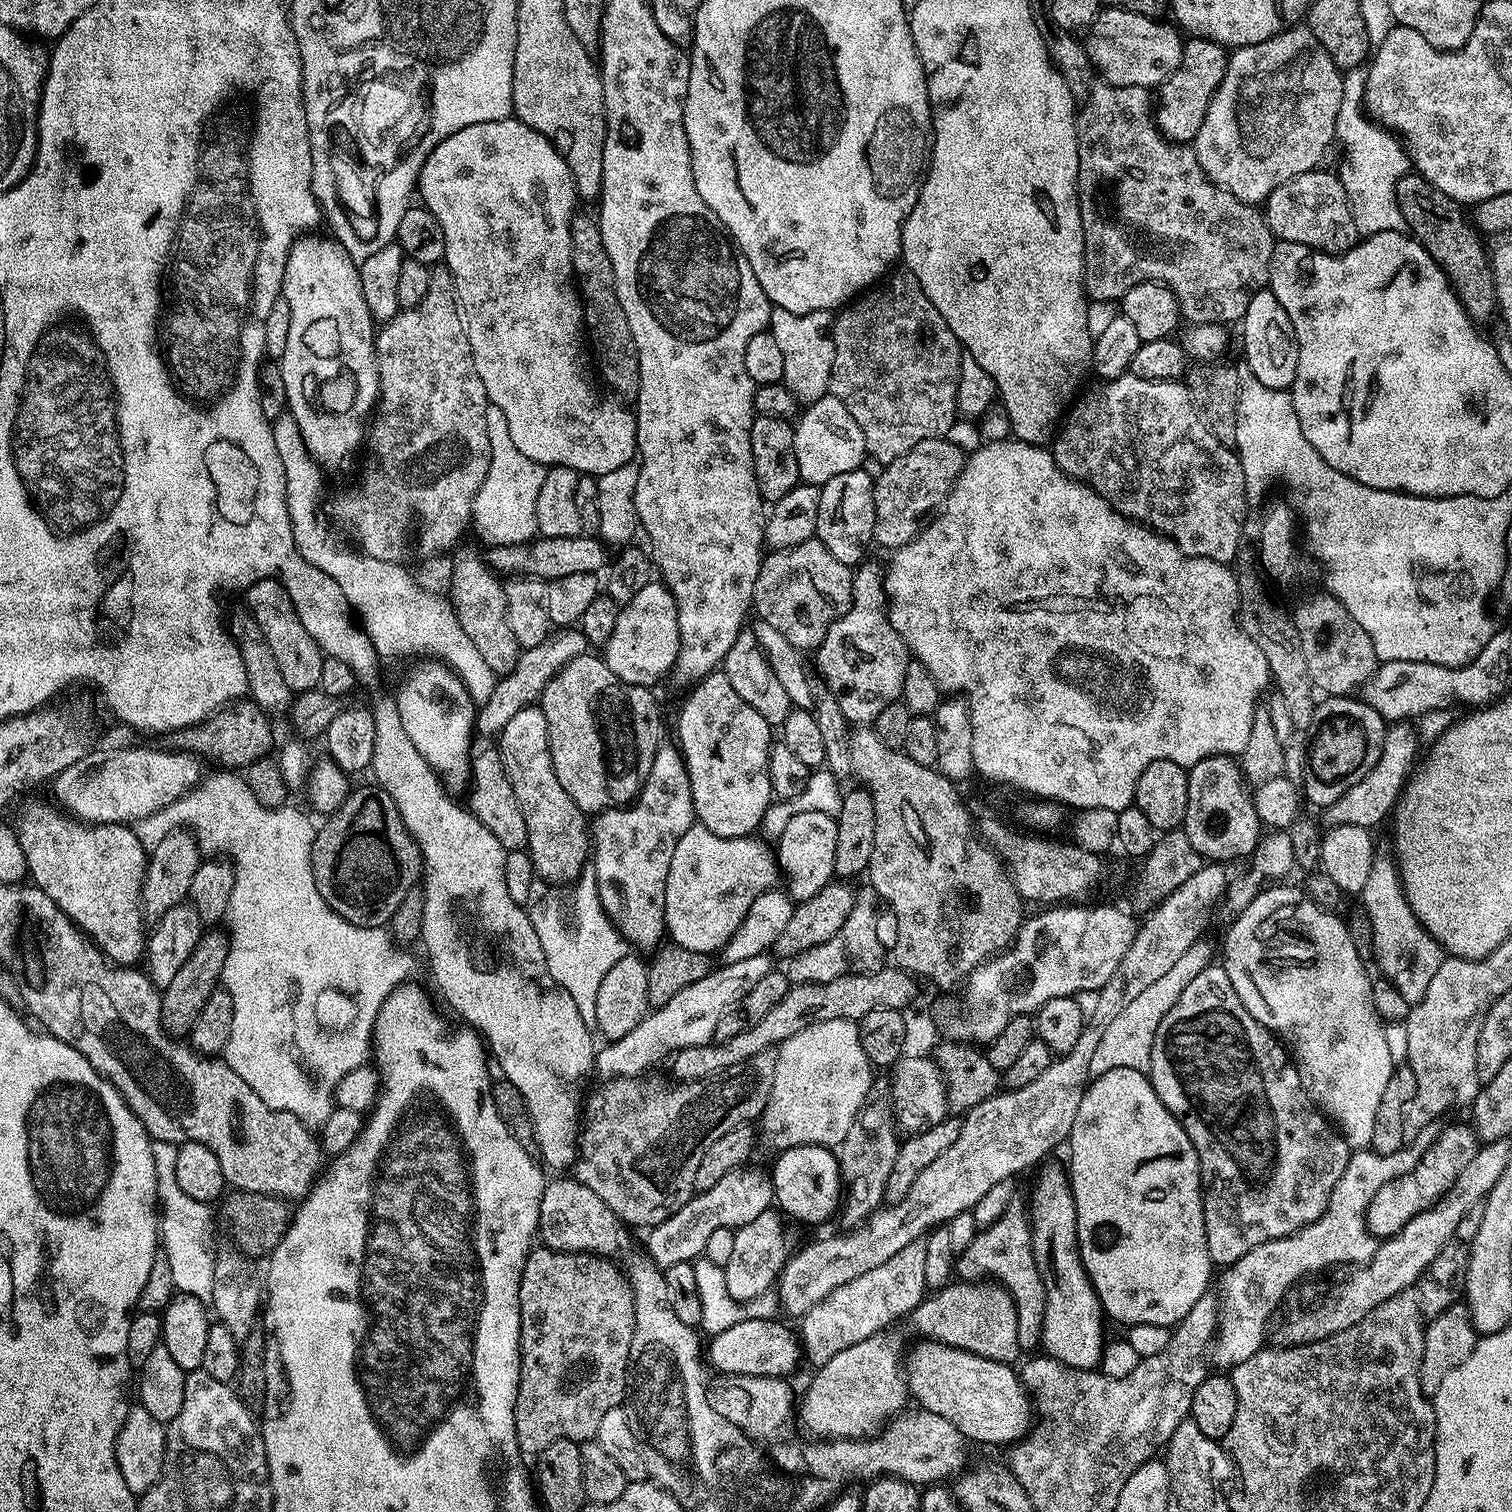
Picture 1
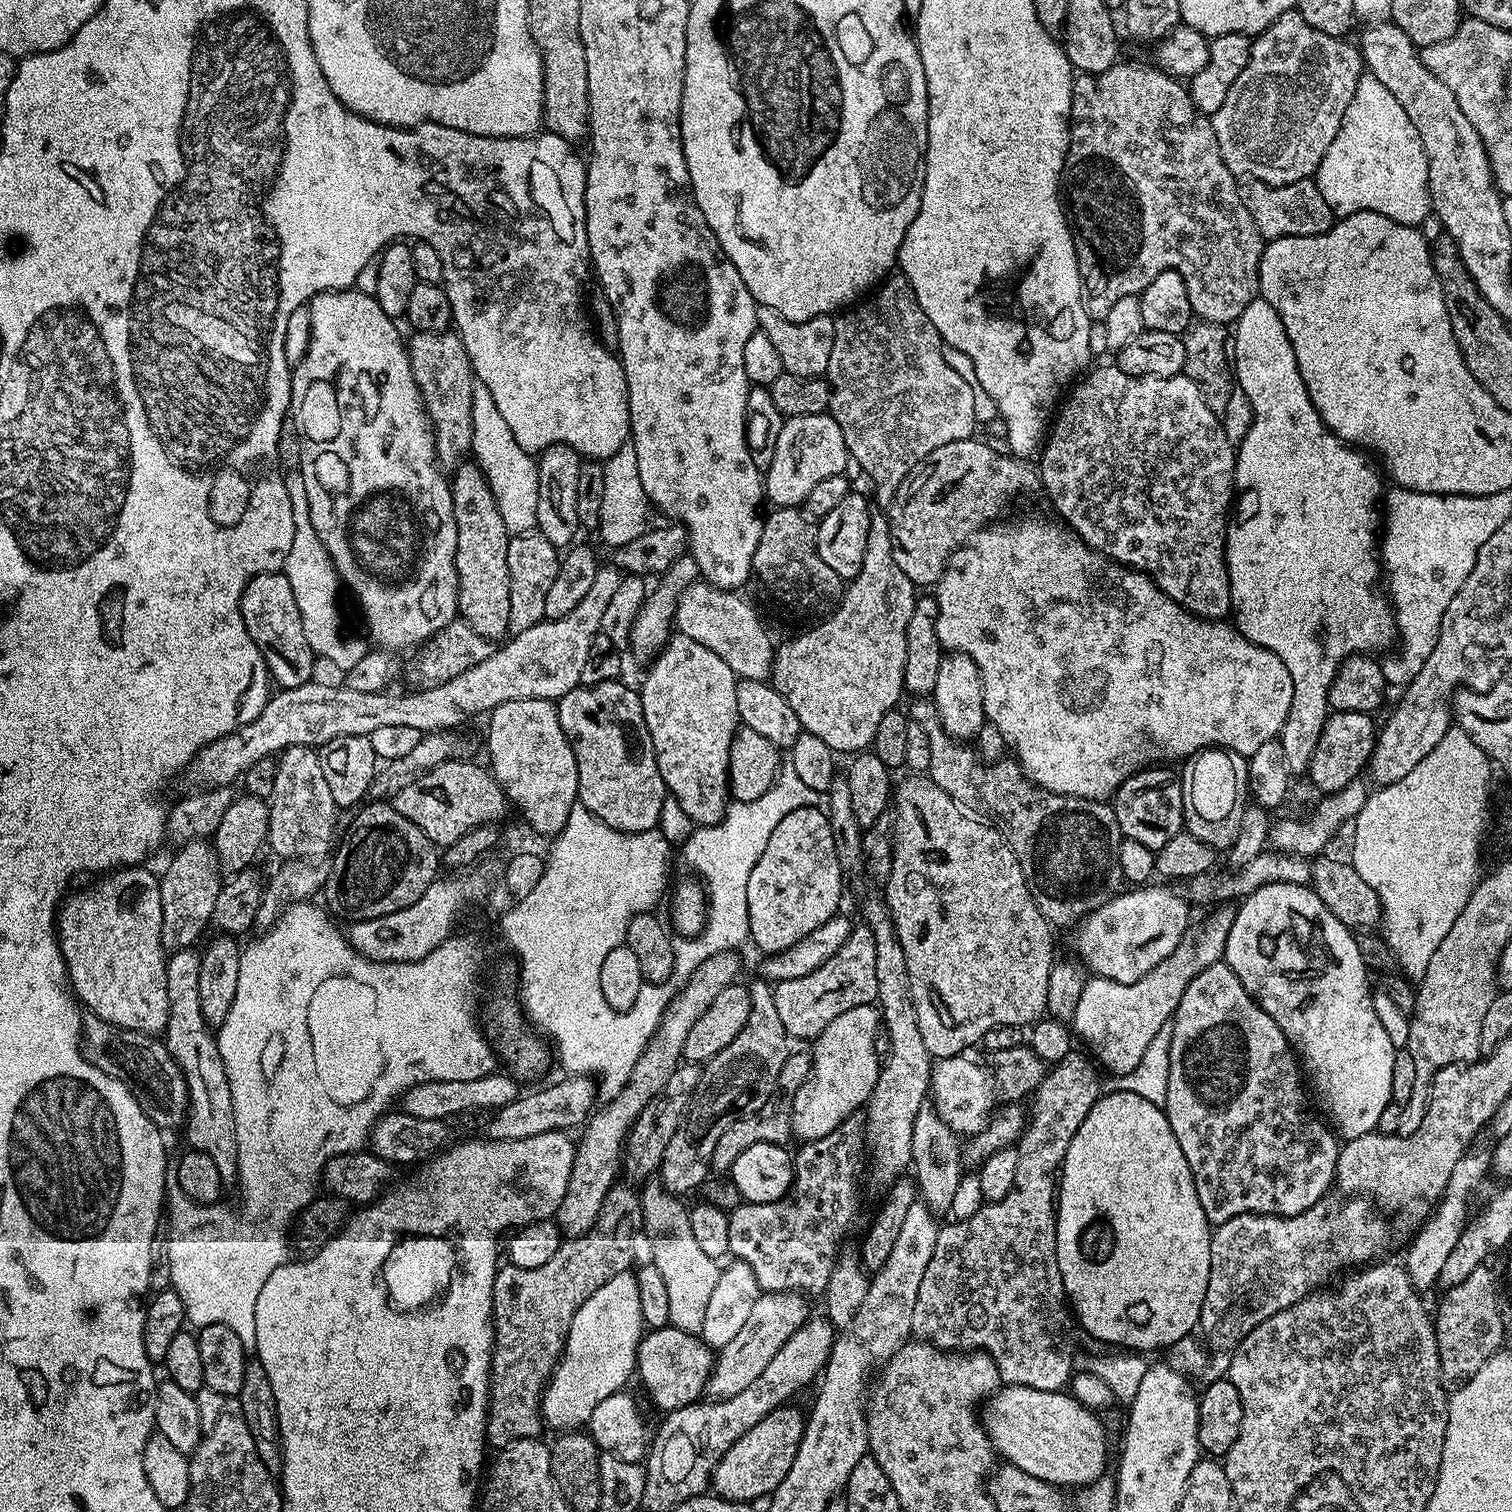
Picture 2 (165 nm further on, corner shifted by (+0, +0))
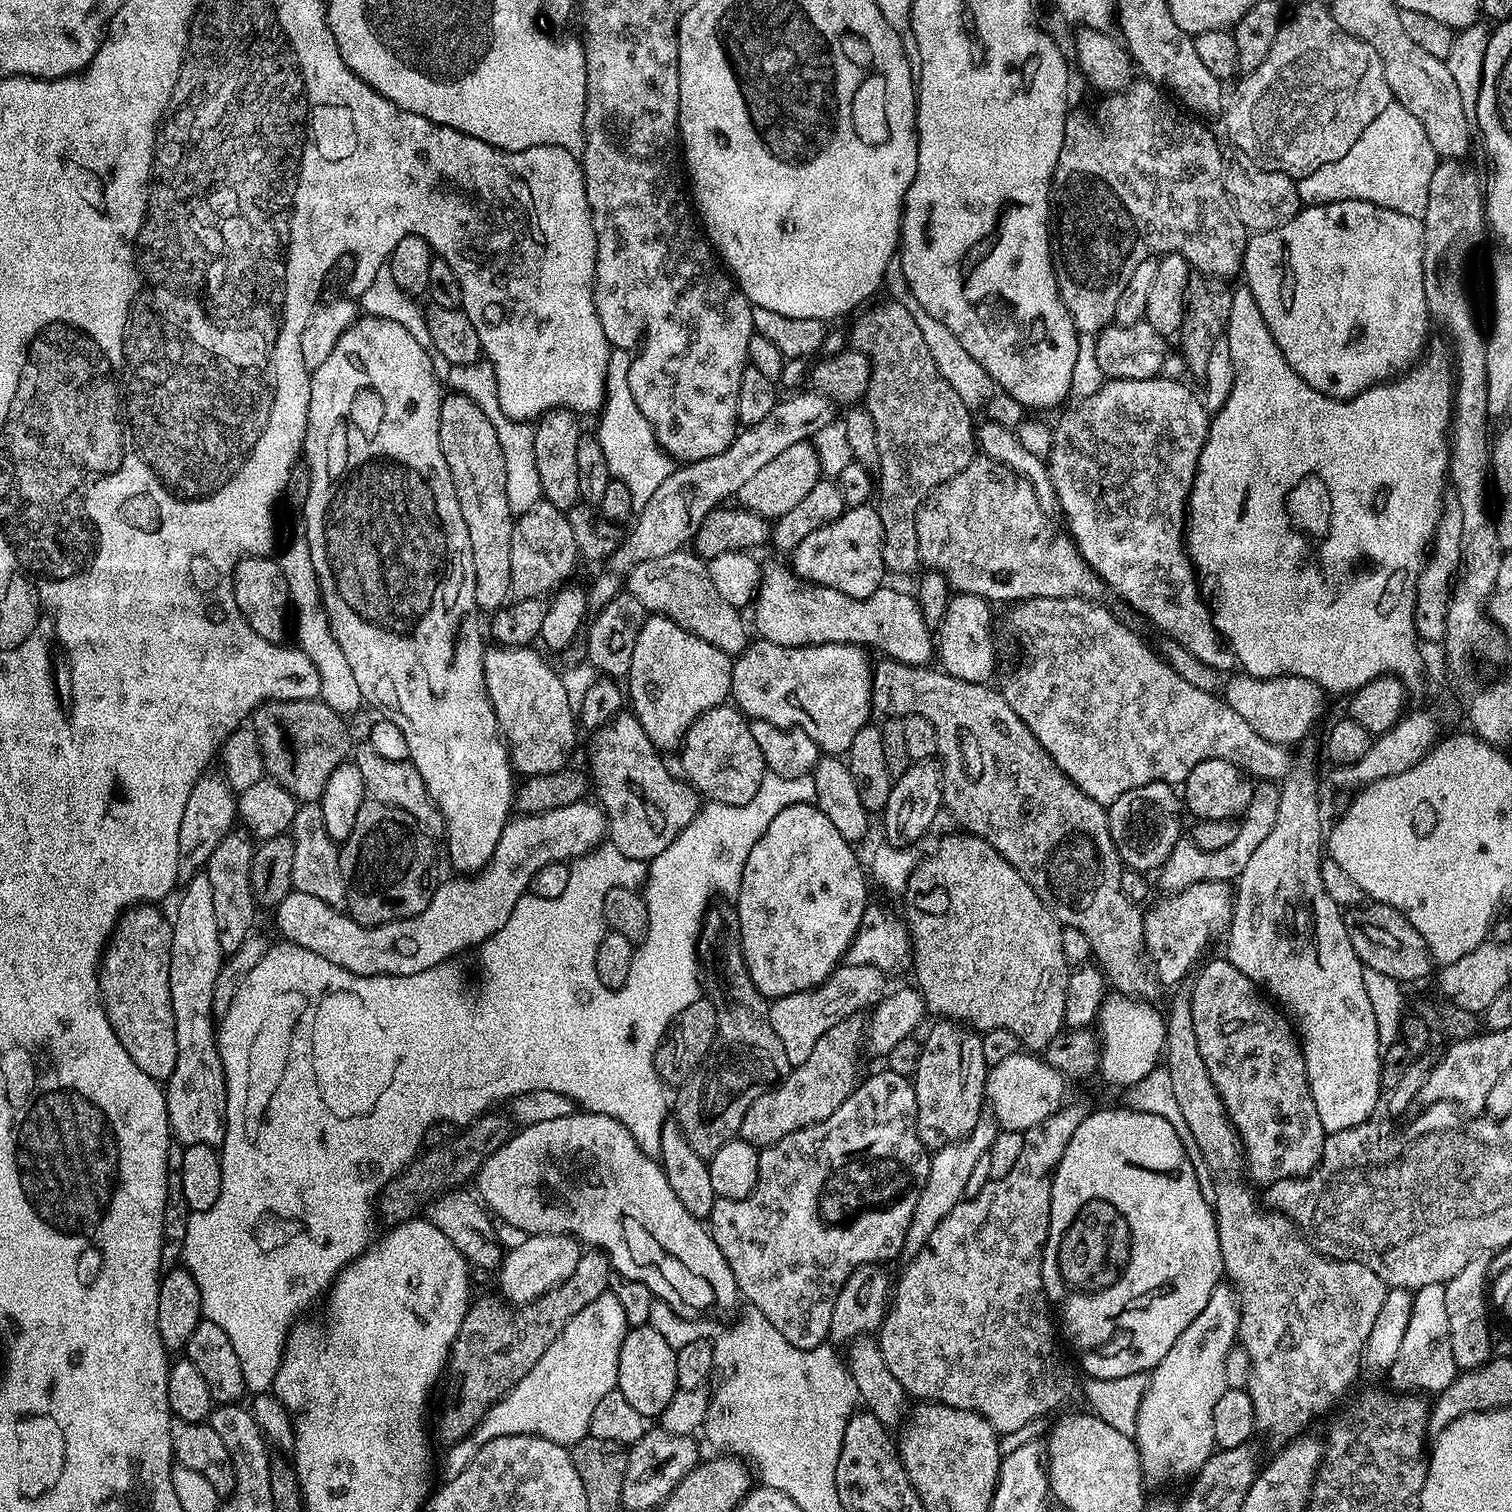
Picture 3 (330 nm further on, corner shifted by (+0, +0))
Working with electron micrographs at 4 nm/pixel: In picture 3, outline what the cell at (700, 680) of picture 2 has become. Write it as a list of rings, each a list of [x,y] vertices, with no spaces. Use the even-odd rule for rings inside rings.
[[[659,614],[647,617],[638,634],[638,642],[634,642],[634,658],[630,658],[630,670],[626,677],[626,696],[630,701],[631,711],[636,721],[646,730],[646,738],[658,750],[664,748],[679,749],[688,727],[691,726],[706,710],[717,708],[729,699],[732,690],[732,661],[718,646],[710,646],[710,642],[702,642],[694,633],[682,630],[678,622]]]

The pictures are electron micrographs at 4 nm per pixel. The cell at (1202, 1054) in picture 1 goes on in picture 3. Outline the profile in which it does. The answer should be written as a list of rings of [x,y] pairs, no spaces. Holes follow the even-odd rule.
[[[1227,958],[1212,960],[1204,969],[1202,968],[1203,967],[1195,973],[1195,976],[1197,975],[1196,981],[1191,981],[1190,984],[1192,989],[1194,1038],[1198,1038],[1198,1050],[1202,1054],[1202,1062],[1206,1062],[1206,1070],[1210,1074],[1210,1078],[1216,1087],[1217,1094],[1220,1095],[1220,1101],[1224,1103],[1224,1109],[1228,1112],[1228,1118],[1232,1121],[1232,1126],[1235,1128],[1236,1134],[1240,1138],[1240,1143],[1242,1145],[1242,1160],[1246,1165],[1247,1179],[1251,1181],[1253,1185],[1260,1184],[1259,1186],[1267,1186],[1274,1182],[1278,1182],[1279,1180],[1298,1180],[1301,1176],[1309,1176],[1309,1174],[1320,1165],[1326,1133],[1322,1126],[1322,1122],[1318,1119],[1318,1109],[1314,1107],[1314,1098],[1310,1094],[1308,1075],[1306,1074],[1306,1066],[1304,1065],[1304,1053],[1300,1051],[1299,1039],[1287,1015],[1285,1015],[1283,1011],[1273,1007],[1273,1005],[1262,995],[1261,989],[1253,984],[1250,978],[1246,978],[1246,974],[1242,974],[1242,970],[1235,968]]]

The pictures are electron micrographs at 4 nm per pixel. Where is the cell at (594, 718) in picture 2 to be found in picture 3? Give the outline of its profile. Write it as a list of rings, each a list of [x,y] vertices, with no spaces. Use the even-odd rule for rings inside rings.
[[[635,715],[616,716],[606,726],[595,729],[593,736],[596,737],[593,738],[592,749],[588,752],[586,768],[594,785],[594,796],[595,792],[597,796],[595,799],[608,818],[607,839],[619,852],[626,854],[626,858],[650,862],[655,856],[662,854],[662,850],[666,850],[666,846],[670,846],[670,842],[674,842],[674,838],[678,838],[678,834],[682,834],[686,826],[690,826],[702,807],[701,797],[691,784],[672,777],[671,770],[660,757],[663,755],[650,742],[650,738],[646,738],[646,730],[642,730]]]

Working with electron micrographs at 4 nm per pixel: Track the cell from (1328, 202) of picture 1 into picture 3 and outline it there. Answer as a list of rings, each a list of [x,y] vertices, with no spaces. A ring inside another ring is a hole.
[[[1236,154],[1233,157],[1233,160],[1231,157],[1224,166],[1224,185],[1238,218],[1242,218],[1244,227],[1249,233],[1274,230],[1290,222],[1290,218],[1300,213],[1302,205],[1293,177],[1281,172],[1266,172],[1259,164],[1243,154]]]

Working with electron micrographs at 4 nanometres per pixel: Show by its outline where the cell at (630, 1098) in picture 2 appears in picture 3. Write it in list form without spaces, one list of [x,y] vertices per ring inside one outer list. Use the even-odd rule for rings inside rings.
[[[567,1234],[529,1235],[521,1240],[524,1241],[517,1248],[509,1247],[507,1249],[498,1269],[499,1295],[512,1306],[534,1302],[539,1296],[545,1296],[550,1290],[554,1290],[562,1282],[566,1282],[566,1278],[570,1278],[570,1274],[574,1274],[582,1255],[580,1241],[575,1236]]]

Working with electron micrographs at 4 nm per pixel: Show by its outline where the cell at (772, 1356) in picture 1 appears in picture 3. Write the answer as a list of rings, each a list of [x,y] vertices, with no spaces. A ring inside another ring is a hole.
[[[649,1323],[640,1328],[629,1328],[625,1334],[625,1341],[622,1342],[621,1353],[618,1354],[616,1388],[622,1394],[622,1398],[626,1398],[626,1402],[630,1402],[634,1410],[638,1410],[638,1414],[646,1418],[659,1418],[666,1410],[666,1406],[670,1406],[670,1398],[674,1398],[674,1394],[678,1391],[677,1382],[676,1349],[670,1346],[670,1342],[666,1342],[666,1338],[662,1338],[662,1334],[654,1330]]]

